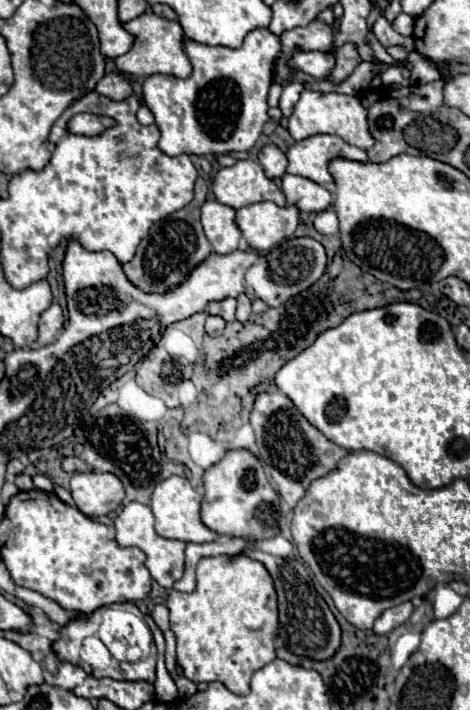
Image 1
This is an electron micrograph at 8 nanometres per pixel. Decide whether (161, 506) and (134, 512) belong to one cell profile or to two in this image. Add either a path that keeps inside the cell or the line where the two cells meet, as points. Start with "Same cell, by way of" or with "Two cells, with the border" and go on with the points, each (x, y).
Two cells, with the border (149, 504), (149, 507), (151, 508), (151, 511), (153, 512), (155, 518), (155, 531), (161, 537), (184, 541), (186, 544)

